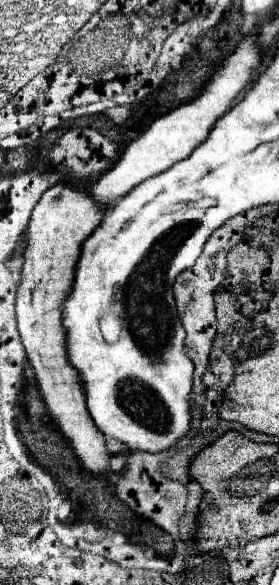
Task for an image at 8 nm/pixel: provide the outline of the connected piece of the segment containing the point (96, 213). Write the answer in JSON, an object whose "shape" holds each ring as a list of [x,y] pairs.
{"shape":[[[59,183],[43,193],[29,221],[29,239],[27,249],[23,253],[23,277],[17,289],[17,325],[51,419],[71,441],[77,459],[89,473],[113,475],[109,465],[113,455],[105,445],[105,435],[97,431],[87,411],[81,375],[69,363],[67,357],[67,331],[63,327],[61,313],[63,301],[71,293],[75,263],[81,245],[87,239],[87,235],[101,223],[101,217],[103,211],[95,207],[93,199],[71,185]]]}

